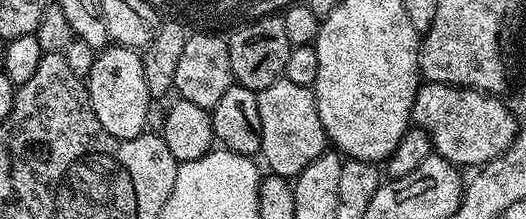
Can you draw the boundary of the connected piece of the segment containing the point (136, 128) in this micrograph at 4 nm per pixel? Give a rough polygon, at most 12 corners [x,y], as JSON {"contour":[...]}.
{"contour":[[109,45],[86,86],[102,129],[145,134],[141,52]]}

